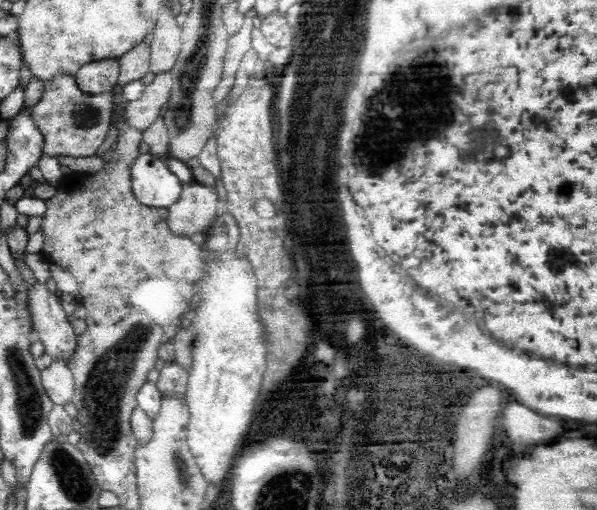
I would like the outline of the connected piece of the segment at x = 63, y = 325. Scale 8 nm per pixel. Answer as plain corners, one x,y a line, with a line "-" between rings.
39,282
30,289
26,288
26,292
29,313
32,313
34,338
43,343
45,353
51,355
52,359
69,363
76,349
77,335
62,310
59,297
50,292
46,284

